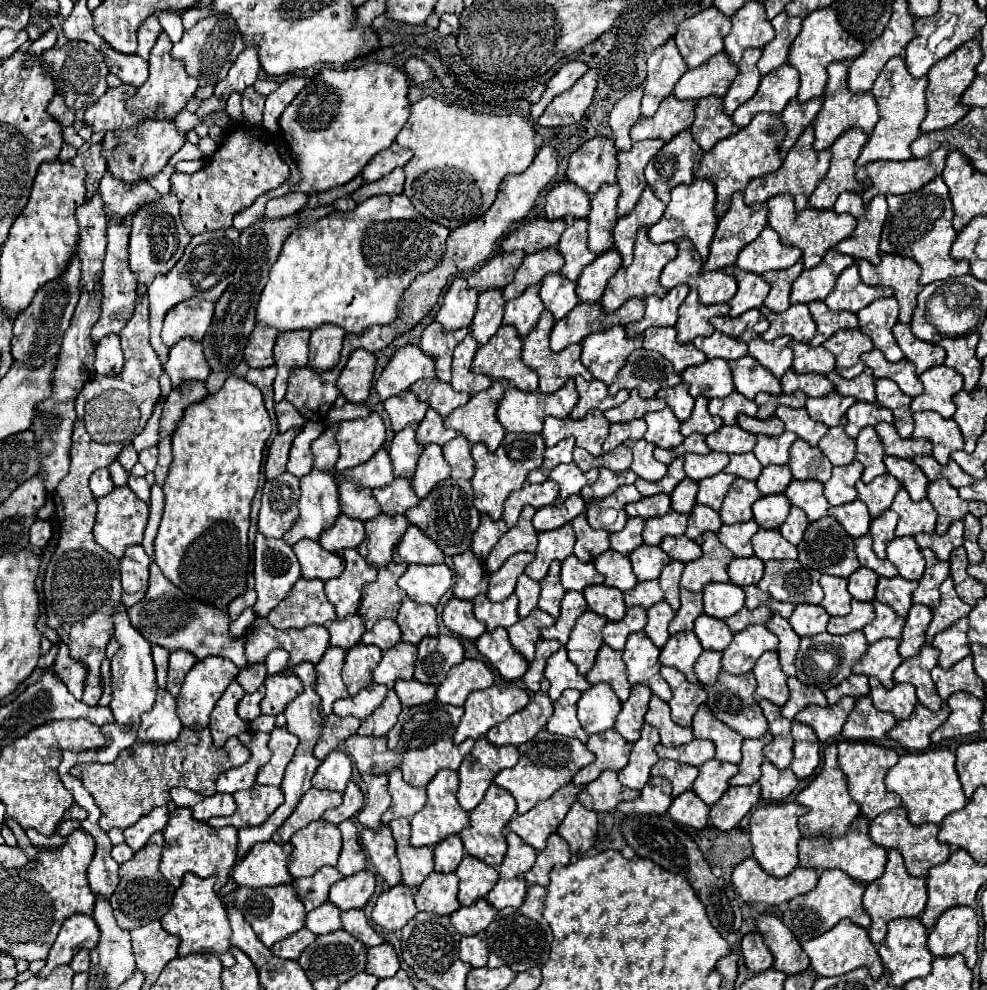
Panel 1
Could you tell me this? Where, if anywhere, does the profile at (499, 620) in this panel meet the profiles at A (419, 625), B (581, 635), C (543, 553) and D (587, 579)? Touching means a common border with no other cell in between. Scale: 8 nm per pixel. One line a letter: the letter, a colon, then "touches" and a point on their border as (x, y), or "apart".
A: apart
B: apart
C: apart
D: apart

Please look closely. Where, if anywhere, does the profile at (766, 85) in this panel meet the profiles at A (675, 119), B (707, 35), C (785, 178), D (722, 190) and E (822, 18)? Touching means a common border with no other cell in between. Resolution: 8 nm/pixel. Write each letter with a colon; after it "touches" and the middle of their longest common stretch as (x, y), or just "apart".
A: apart
B: apart
C: apart
D: touches (759, 113)
E: touches (798, 76)

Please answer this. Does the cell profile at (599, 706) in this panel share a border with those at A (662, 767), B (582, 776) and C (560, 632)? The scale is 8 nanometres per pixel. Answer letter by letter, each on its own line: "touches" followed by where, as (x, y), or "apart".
A: apart
B: touches (601, 732)
C: apart

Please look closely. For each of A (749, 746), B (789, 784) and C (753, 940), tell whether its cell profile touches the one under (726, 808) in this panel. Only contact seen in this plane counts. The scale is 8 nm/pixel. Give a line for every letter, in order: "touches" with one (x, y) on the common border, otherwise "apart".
A: touches (743, 785)
B: touches (760, 788)
C: apart

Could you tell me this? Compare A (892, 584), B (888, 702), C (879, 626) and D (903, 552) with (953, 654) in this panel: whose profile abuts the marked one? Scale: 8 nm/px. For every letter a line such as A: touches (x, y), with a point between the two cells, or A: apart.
A: apart
B: apart
C: apart
D: apart

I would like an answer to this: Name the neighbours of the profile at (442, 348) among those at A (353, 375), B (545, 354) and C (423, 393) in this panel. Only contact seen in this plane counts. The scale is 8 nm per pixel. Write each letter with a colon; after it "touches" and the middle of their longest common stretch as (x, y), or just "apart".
A: apart
B: apart
C: touches (442, 380)

